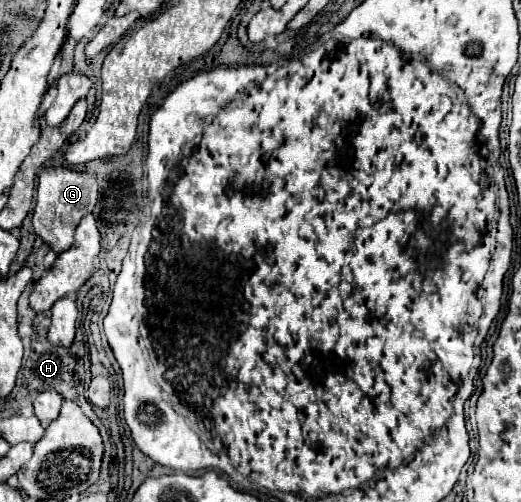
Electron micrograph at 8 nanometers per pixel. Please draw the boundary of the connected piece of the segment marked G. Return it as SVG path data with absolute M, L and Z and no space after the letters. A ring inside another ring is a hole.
M52 167L42 169L38 175L38 197L34 207L32 225L36 235L56 253L66 251L74 243L74 231L80 223L80 219L88 213L92 213L96 199L98 199L98 181L96 175L90 173L78 173L66 167Z

